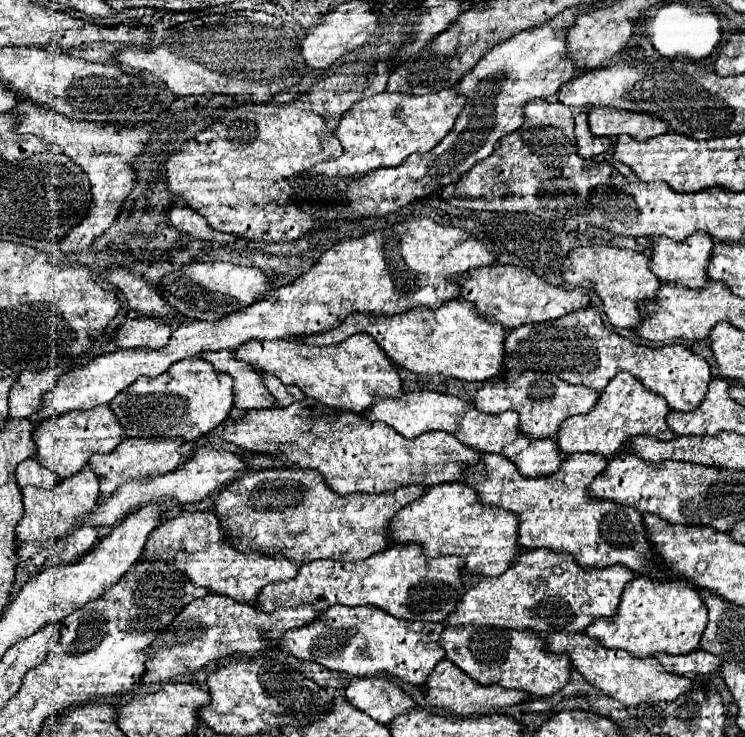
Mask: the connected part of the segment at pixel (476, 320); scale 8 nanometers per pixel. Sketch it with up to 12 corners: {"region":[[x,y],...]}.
{"region":[[471,301],[401,315],[351,313],[303,337],[367,333],[413,373],[489,381],[507,331]]}

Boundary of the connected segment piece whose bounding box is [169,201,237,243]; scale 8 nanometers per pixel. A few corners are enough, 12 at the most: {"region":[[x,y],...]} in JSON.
{"region":[[185,201],[169,209],[177,231],[201,241],[233,243],[235,235],[211,229]]}

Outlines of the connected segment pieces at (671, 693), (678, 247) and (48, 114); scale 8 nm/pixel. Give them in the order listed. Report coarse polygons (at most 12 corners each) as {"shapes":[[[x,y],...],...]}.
{"shapes":[[[551,633],[553,653],[623,705],[675,701],[689,677],[605,649],[585,633]],[[657,237],[651,271],[663,283],[703,289],[713,239]],[[19,97],[19,133],[57,145],[91,181],[87,217],[63,239],[75,253],[117,217],[131,163],[171,123],[101,127]]]}

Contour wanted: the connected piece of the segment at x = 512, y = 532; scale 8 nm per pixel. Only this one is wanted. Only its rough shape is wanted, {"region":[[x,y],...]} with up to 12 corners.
{"region":[[461,481],[427,487],[395,543],[501,575],[521,555],[515,513]]}

